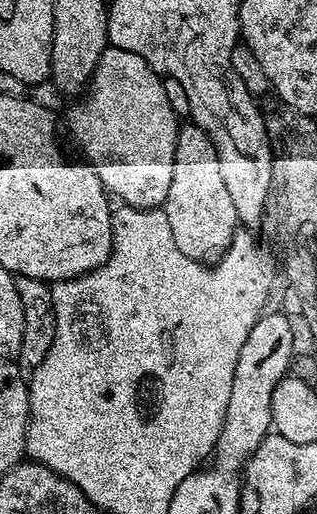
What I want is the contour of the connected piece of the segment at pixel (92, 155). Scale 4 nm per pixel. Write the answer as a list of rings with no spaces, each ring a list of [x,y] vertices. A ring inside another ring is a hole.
[[[109,45],[104,48],[82,98],[76,101],[81,103],[73,105],[72,116],[68,119],[68,131],[73,141],[84,150],[83,158],[98,173],[105,192],[112,197],[117,195],[123,206],[140,207],[143,211],[152,207],[163,208],[174,177],[178,122],[164,83],[165,80],[149,63],[142,61],[138,53]]]

